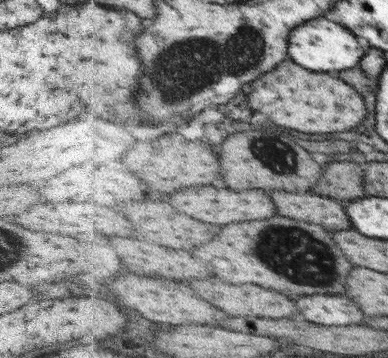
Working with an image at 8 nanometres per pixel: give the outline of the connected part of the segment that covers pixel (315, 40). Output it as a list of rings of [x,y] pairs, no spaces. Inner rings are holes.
[[[312,19],[304,25],[298,25],[296,29],[292,29],[292,37],[288,45],[288,55],[292,61],[304,65],[310,71],[324,71],[324,73],[352,69],[360,63],[364,53],[366,49],[360,45],[355,33],[350,33],[342,25],[328,19]]]

